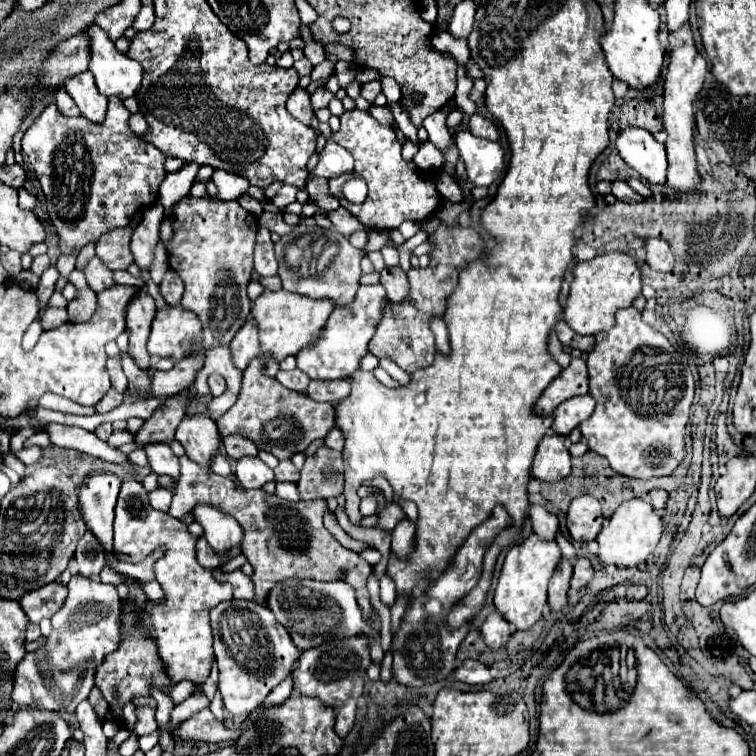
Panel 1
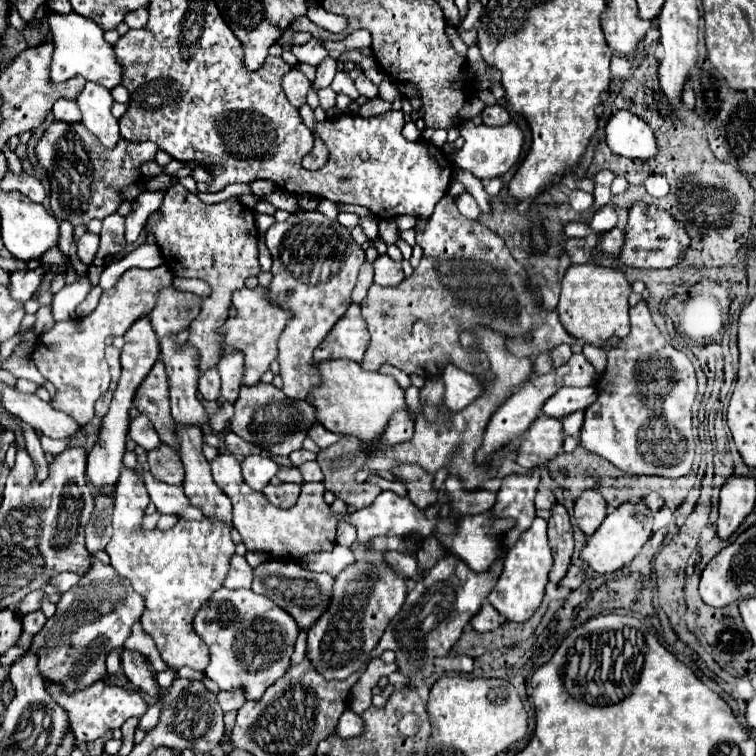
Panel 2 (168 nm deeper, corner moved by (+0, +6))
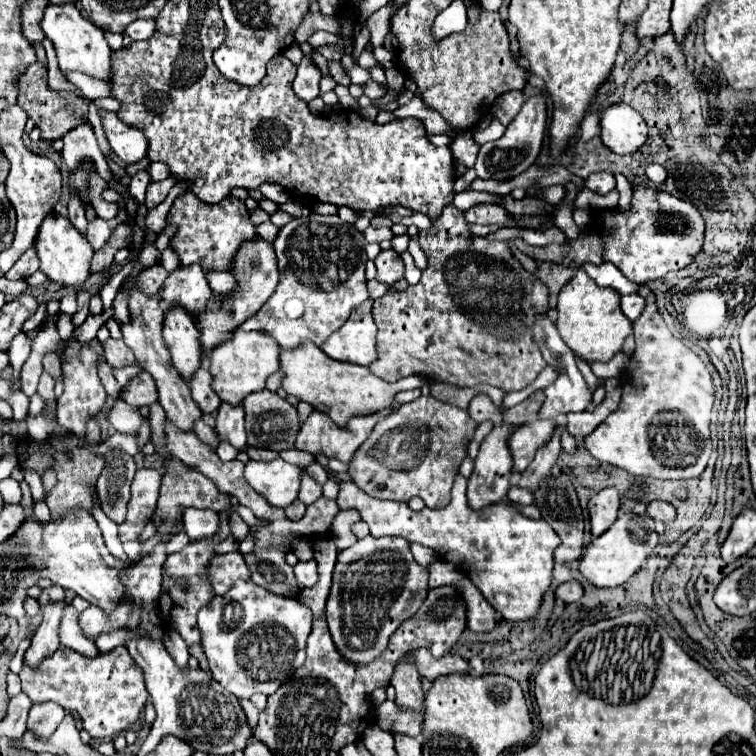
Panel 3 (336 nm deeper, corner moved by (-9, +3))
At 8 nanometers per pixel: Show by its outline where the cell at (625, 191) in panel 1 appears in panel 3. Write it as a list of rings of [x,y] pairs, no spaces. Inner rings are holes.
[[[601,171],[601,173],[591,173],[585,181],[585,187],[599,193],[599,195],[607,195],[609,191],[615,189],[615,177],[607,171]]]

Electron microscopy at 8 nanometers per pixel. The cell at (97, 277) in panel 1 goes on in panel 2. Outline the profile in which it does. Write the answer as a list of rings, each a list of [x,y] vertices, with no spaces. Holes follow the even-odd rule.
[[[86,232],[78,240],[78,258],[80,258],[80,262],[86,264],[86,266],[90,266],[92,260],[94,260],[94,256],[96,256],[96,250],[98,250],[98,236]]]

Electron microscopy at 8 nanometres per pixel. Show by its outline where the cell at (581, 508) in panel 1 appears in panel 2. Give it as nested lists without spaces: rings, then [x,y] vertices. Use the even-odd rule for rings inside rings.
[[[586,490],[574,504],[576,526],[586,536],[592,536],[596,532],[596,528],[602,524],[604,518],[606,518],[606,502],[604,502],[604,498],[594,490]]]

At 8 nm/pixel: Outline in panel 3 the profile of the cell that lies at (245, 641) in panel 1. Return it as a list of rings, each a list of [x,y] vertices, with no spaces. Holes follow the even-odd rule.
[[[239,579],[225,595],[213,597],[197,615],[201,647],[207,655],[213,679],[239,699],[249,699],[253,693],[271,695],[305,663],[305,641],[311,633],[311,619],[311,609],[299,601],[277,595],[265,587],[255,585],[253,581]]]

